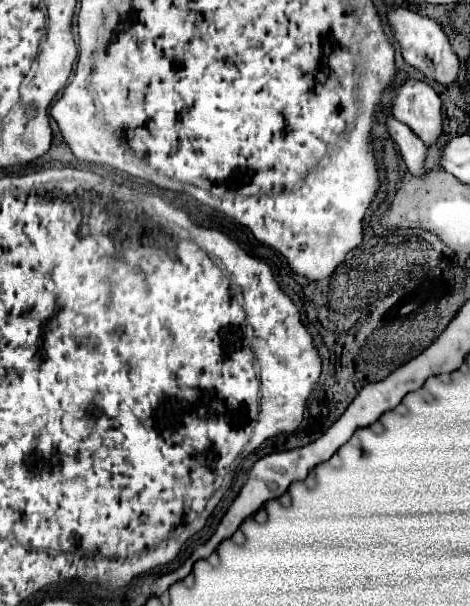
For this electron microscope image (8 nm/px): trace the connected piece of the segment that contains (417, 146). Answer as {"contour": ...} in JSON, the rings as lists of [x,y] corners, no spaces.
{"contour":[[[392,114],[386,116],[386,128],[390,138],[398,144],[400,154],[408,166],[408,170],[414,176],[424,174],[424,158],[426,158],[426,144],[418,140],[418,136],[400,120],[396,120]]]}

